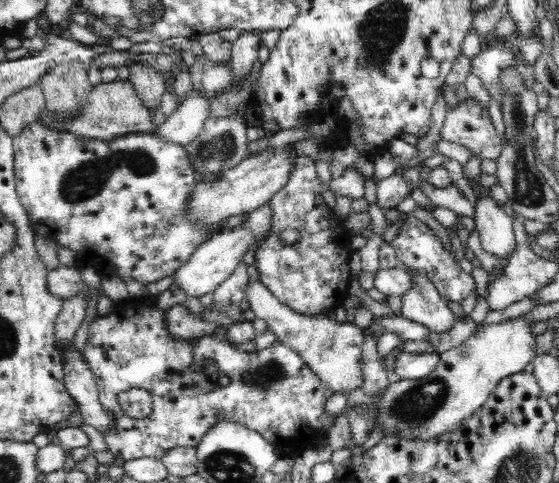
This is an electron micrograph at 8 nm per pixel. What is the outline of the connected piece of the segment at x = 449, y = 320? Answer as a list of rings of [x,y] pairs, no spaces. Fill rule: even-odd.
[[[410,270],[414,282],[407,293],[401,294],[402,307],[400,315],[426,326],[430,332],[447,332],[453,328],[456,316],[449,308],[448,301],[443,300],[439,291],[427,275]]]

